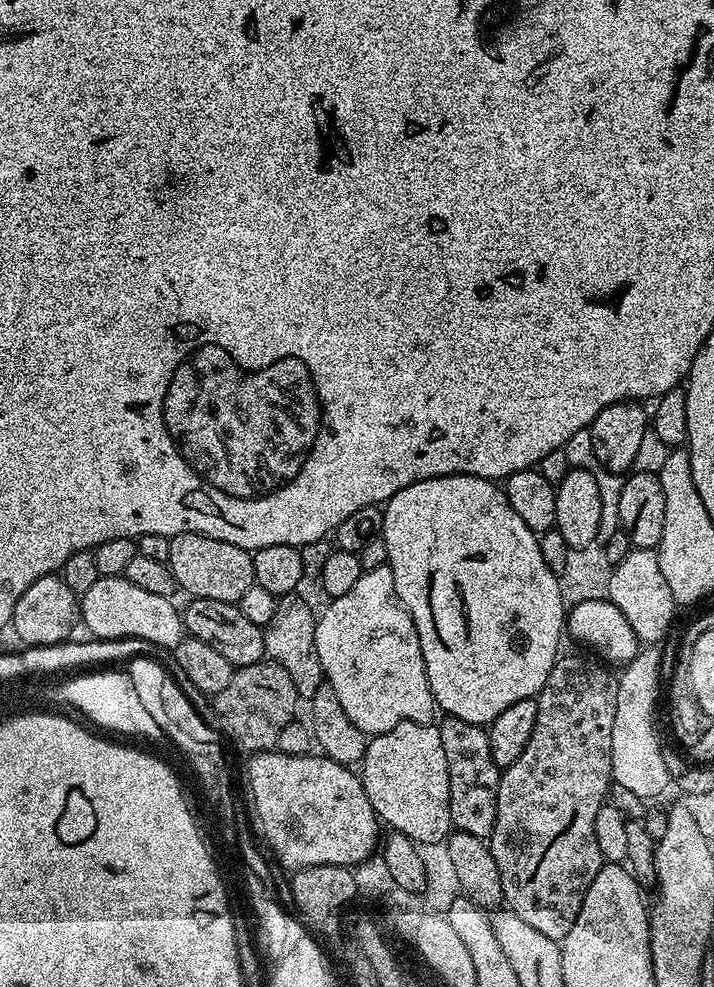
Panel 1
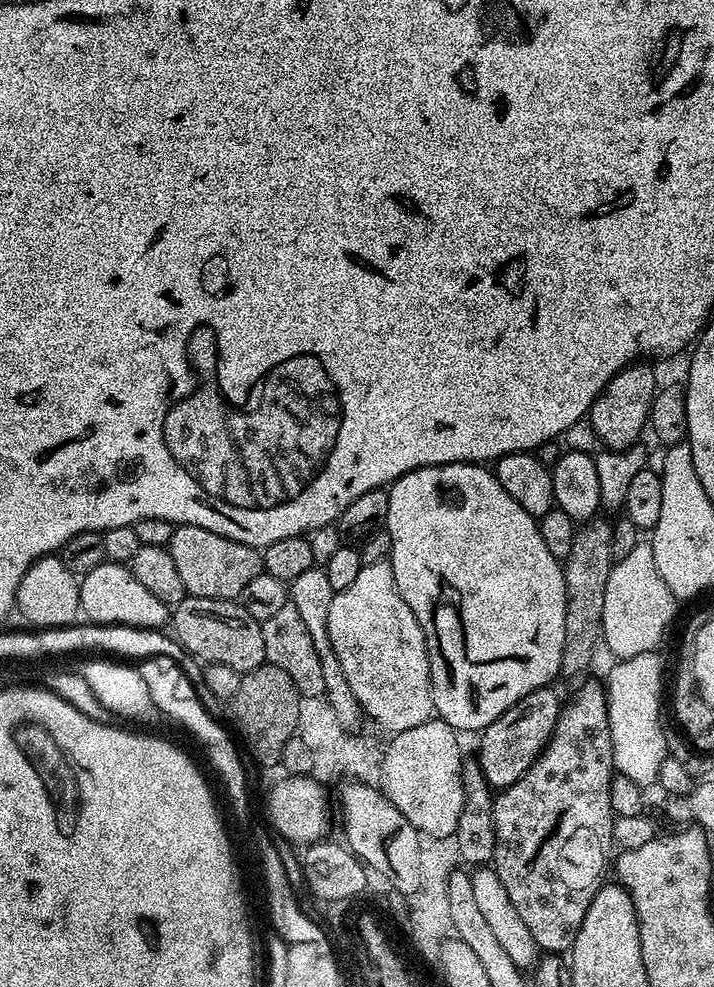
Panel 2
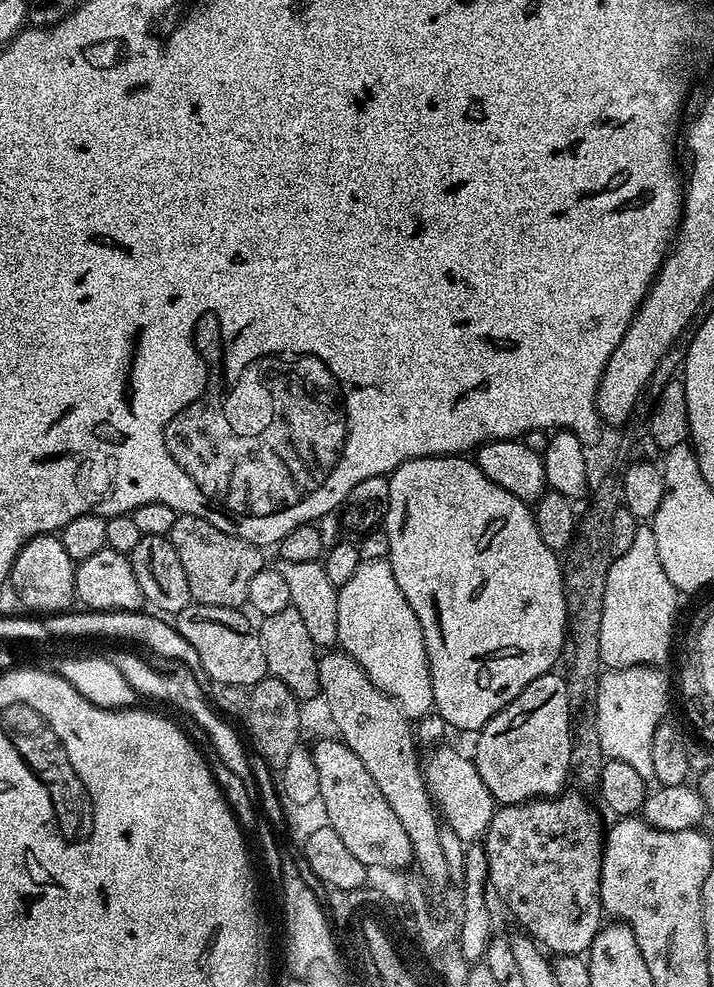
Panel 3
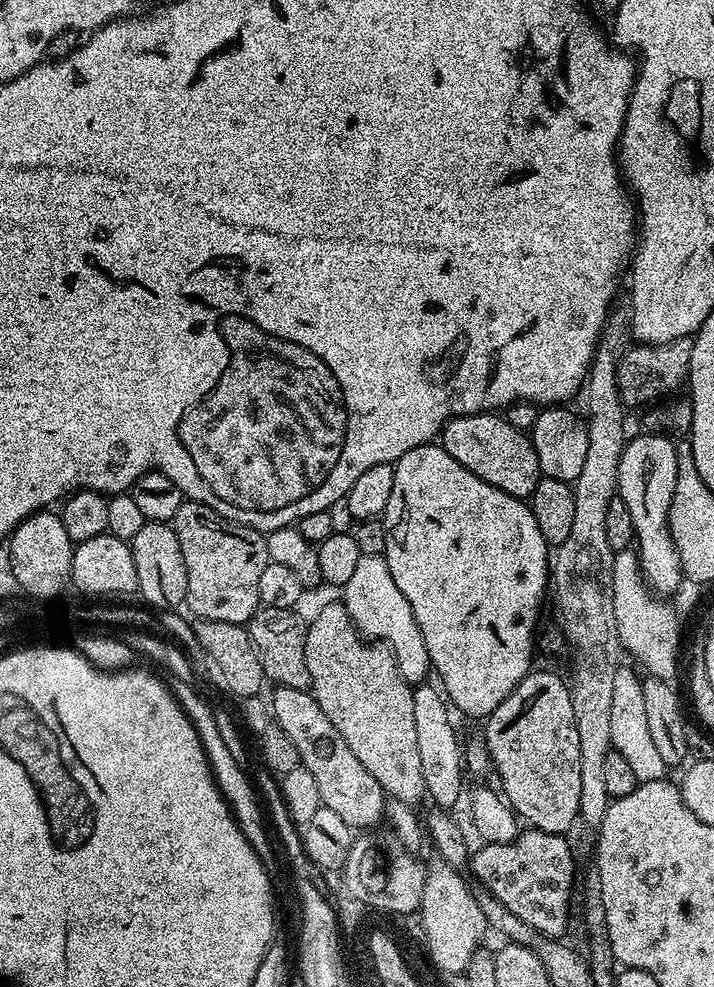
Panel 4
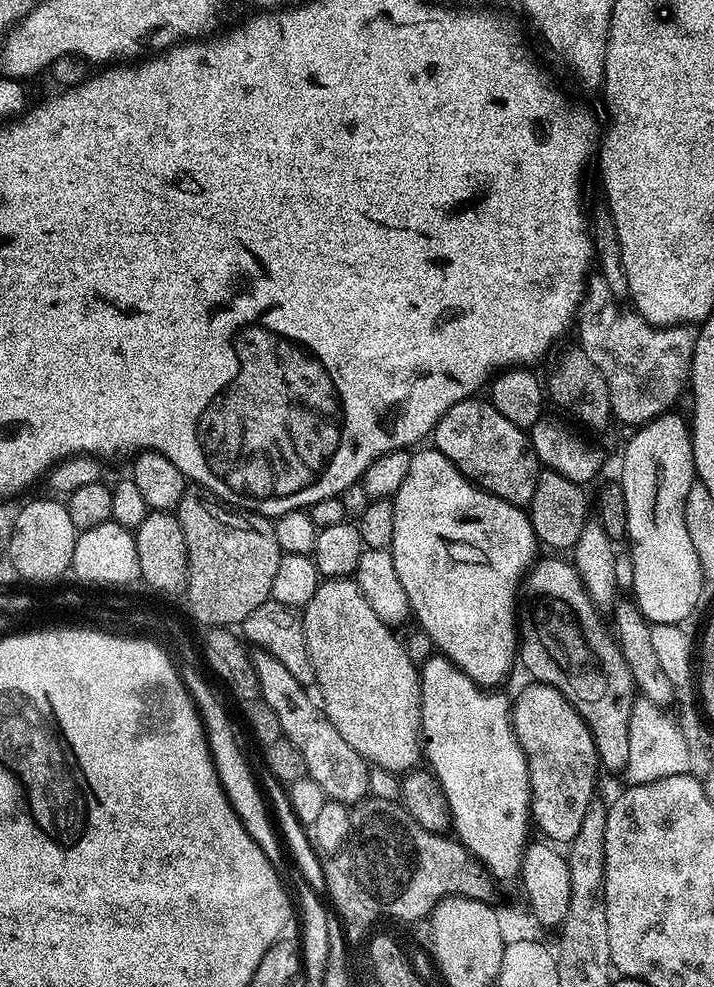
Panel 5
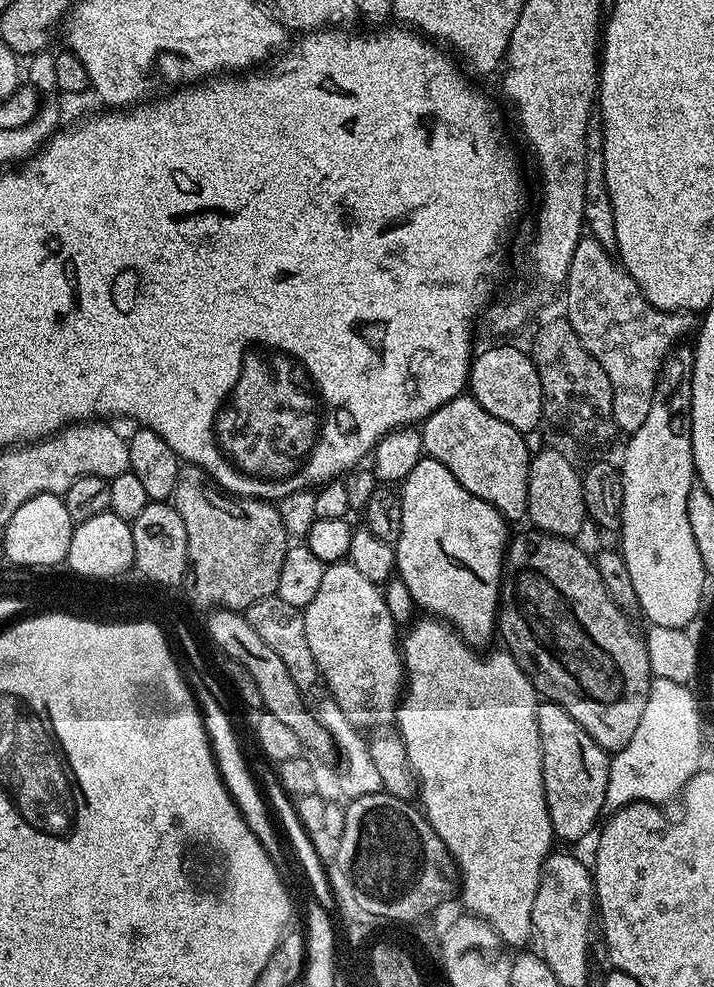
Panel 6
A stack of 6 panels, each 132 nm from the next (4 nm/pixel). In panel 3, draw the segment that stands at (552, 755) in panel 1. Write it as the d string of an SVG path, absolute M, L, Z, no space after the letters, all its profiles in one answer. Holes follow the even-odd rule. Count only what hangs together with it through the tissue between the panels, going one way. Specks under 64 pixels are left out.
M568 795L497 807L482 837L482 845L489 859L488 883L491 891L500 895L501 902L524 927L521 929L549 953L584 956L602 927L600 871L604 861L606 832L603 827L600 829L599 814L582 797Z

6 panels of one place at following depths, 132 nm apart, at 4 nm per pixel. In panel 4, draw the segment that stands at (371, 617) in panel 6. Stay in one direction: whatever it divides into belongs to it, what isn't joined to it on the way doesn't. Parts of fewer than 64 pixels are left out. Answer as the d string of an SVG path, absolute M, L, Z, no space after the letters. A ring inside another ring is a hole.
M336 601L324 605L314 620L309 621L305 655L312 684L310 691L318 706L322 706L322 714L334 722L334 730L346 738L346 746L354 750L358 762L370 770L374 782L378 782L378 786L382 786L389 797L401 799L411 806L418 805L420 799L425 799L426 793L422 761L418 754L418 733L414 726L414 691L402 678L388 646L379 641L364 639L343 603Z

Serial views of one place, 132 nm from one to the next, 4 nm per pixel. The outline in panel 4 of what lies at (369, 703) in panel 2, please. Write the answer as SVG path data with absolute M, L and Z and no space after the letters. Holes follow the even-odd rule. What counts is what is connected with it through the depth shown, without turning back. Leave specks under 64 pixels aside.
M361 556L358 567L352 573L350 582L342 585L342 603L362 637L369 641L386 644L396 659L402 678L411 686L425 683L429 679L432 663L426 650L426 642L422 638L422 630L418 630L418 622L414 618L414 610L410 610L410 602L390 575L390 566L386 566L383 556Z

